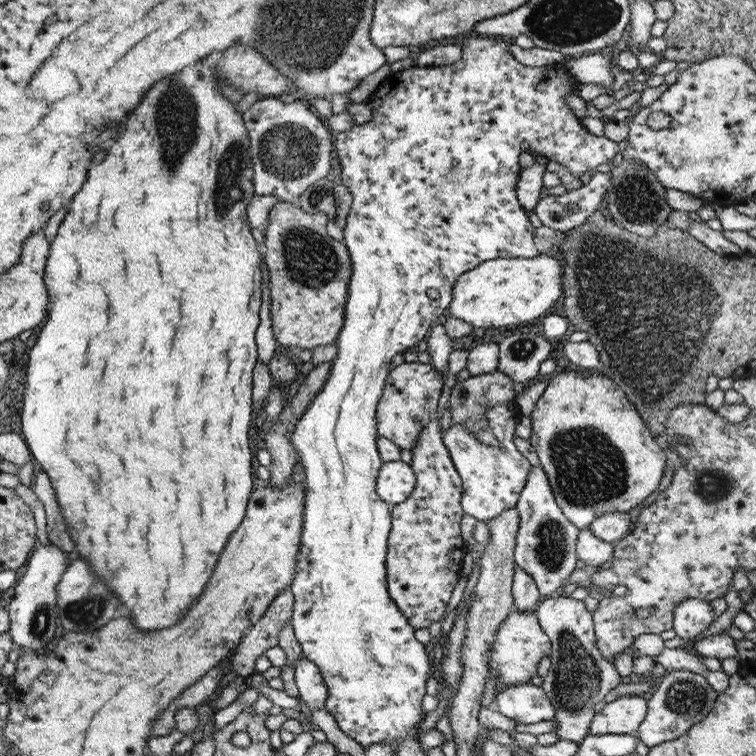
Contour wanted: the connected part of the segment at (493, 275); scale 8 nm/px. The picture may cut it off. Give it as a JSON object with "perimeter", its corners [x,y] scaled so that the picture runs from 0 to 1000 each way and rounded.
{"perimeter":[[[725,335],[704,341],[657,341],[636,347],[603,368],[594,413],[624,434],[656,434],[701,426],[721,414],[745,390],[745,354]]]}

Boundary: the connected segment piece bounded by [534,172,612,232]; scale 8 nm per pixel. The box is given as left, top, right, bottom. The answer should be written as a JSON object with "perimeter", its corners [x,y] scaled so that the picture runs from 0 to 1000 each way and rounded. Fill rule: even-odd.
{"perimeter":[[[790,228],[782,231],[782,238],[776,243],[771,243],[767,249],[749,253],[741,259],[720,255],[710,267],[706,279],[720,299],[749,307],[772,296],[788,278],[798,276],[798,265],[807,247],[810,247],[810,230]]]}

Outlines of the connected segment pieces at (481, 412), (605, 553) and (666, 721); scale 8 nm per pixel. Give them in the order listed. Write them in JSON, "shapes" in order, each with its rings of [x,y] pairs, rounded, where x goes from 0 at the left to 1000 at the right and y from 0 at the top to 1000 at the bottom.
{"shapes":[[[[656,489],[646,495],[636,495],[628,499],[622,499],[616,504],[603,507],[595,519],[593,536],[595,538],[595,550],[598,565],[602,562],[612,562],[618,569],[618,574],[628,578],[636,587],[642,590],[660,589],[657,581],[649,571],[649,562],[644,560],[644,545],[648,538],[664,536],[664,532],[679,529],[683,524],[680,519],[680,505],[675,503],[675,497],[669,497],[667,492]]],[[[779,697],[766,700],[762,734],[776,749],[800,750],[810,739],[811,726],[811,718],[799,717],[786,708]]],[[[909,886],[882,889],[873,896],[864,911],[856,921],[856,943],[853,951],[847,956],[840,970],[843,979],[852,981],[857,989],[876,984],[876,981],[884,981],[884,979],[892,979],[892,976],[898,976],[902,971],[907,971],[918,958],[929,955],[942,942],[951,919],[937,901],[934,901],[933,892],[923,892]]]]}

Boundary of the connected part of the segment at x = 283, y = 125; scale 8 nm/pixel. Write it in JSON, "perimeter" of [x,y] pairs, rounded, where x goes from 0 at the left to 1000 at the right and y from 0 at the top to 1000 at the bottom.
{"perimeter":[[[360,128],[333,132],[320,144],[320,153],[333,190],[333,241],[339,258],[365,259],[370,267],[393,270],[394,262],[410,245],[431,237],[439,222],[440,177],[410,147],[407,138],[394,131],[376,136],[370,130]]]}

